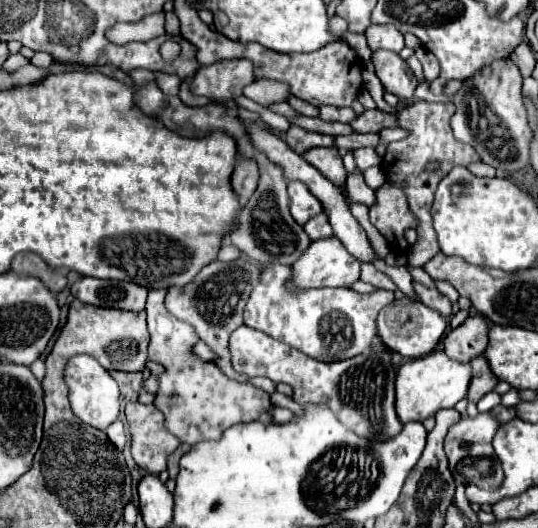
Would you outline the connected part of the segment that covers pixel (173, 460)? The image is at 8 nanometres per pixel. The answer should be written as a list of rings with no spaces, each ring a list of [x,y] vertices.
[[[180,444],[180,448],[168,458],[168,474],[170,474],[170,478],[176,478],[176,474],[178,474],[178,460],[180,460],[188,450],[190,450],[190,446]]]

